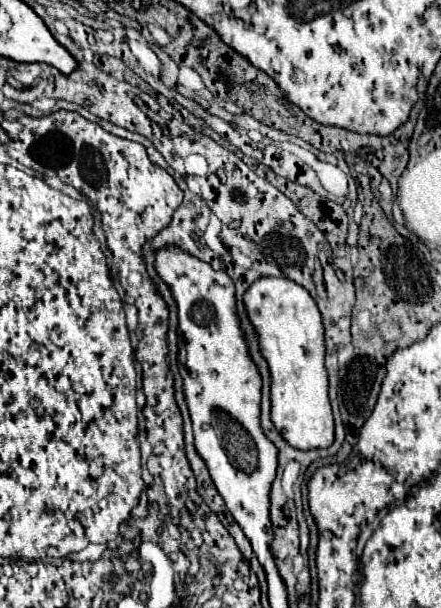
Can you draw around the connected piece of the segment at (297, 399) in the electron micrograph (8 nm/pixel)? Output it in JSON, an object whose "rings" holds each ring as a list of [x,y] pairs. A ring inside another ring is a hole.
{"rings":[[[261,277],[257,279],[255,283],[251,283],[251,287],[245,291],[243,295],[243,303],[245,303],[245,311],[247,311],[247,317],[251,319],[255,331],[257,331],[257,337],[259,337],[259,349],[261,349],[261,355],[265,357],[267,365],[269,365],[269,373],[271,373],[271,421],[275,425],[275,429],[281,433],[281,437],[285,437],[285,441],[295,447],[295,449],[323,449],[323,447],[329,447],[335,439],[335,429],[333,429],[333,415],[331,415],[331,403],[329,403],[329,397],[327,397],[327,371],[325,371],[325,343],[323,343],[323,323],[321,323],[321,313],[317,309],[317,303],[315,299],[301,287],[297,285],[295,281],[287,279],[287,277]]]}

